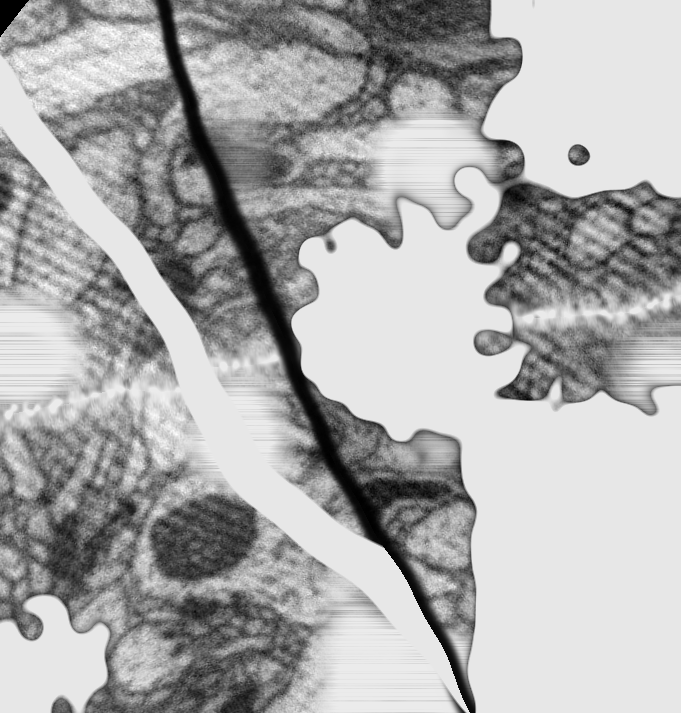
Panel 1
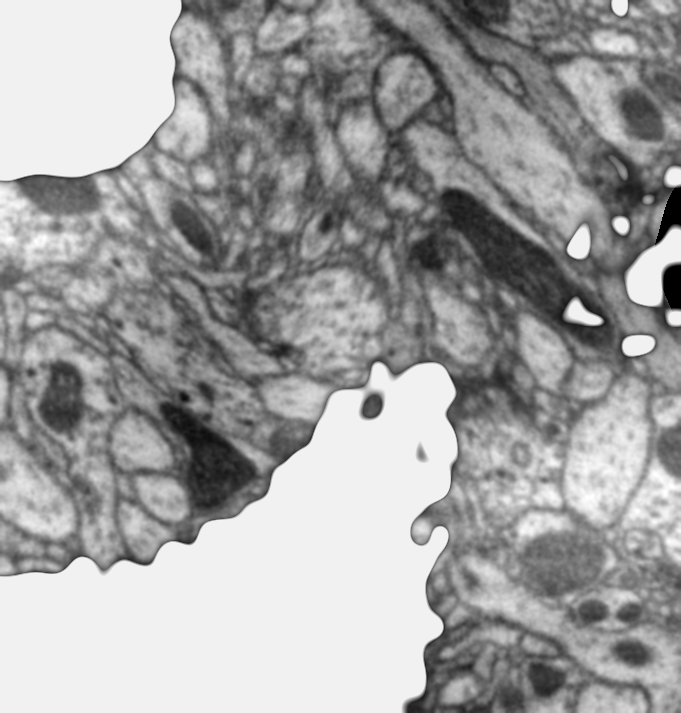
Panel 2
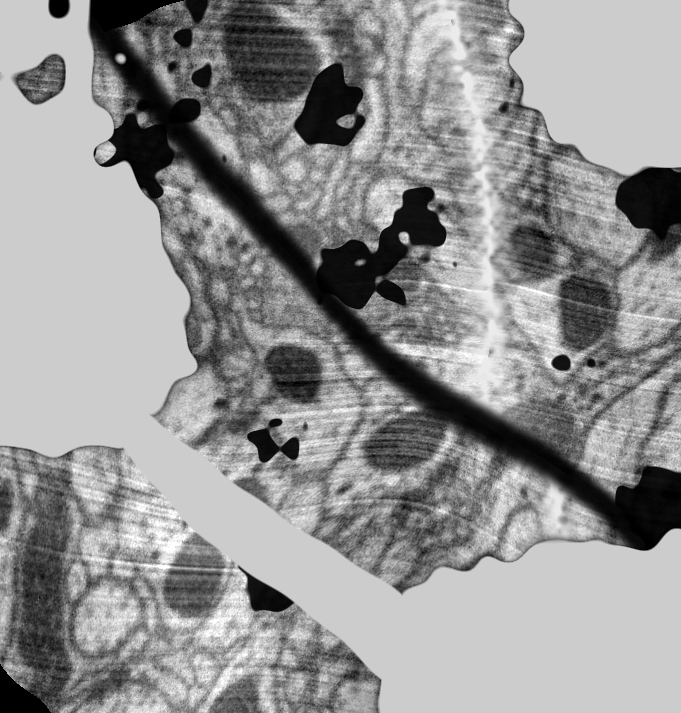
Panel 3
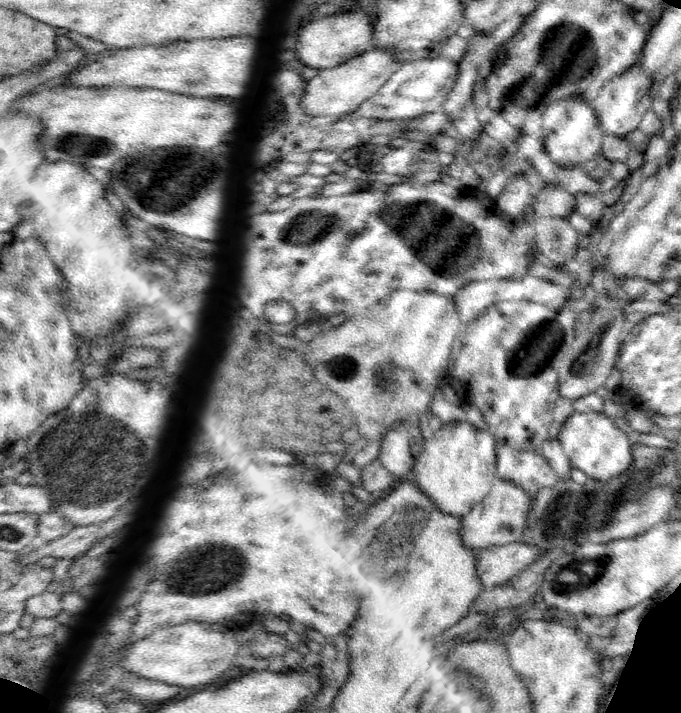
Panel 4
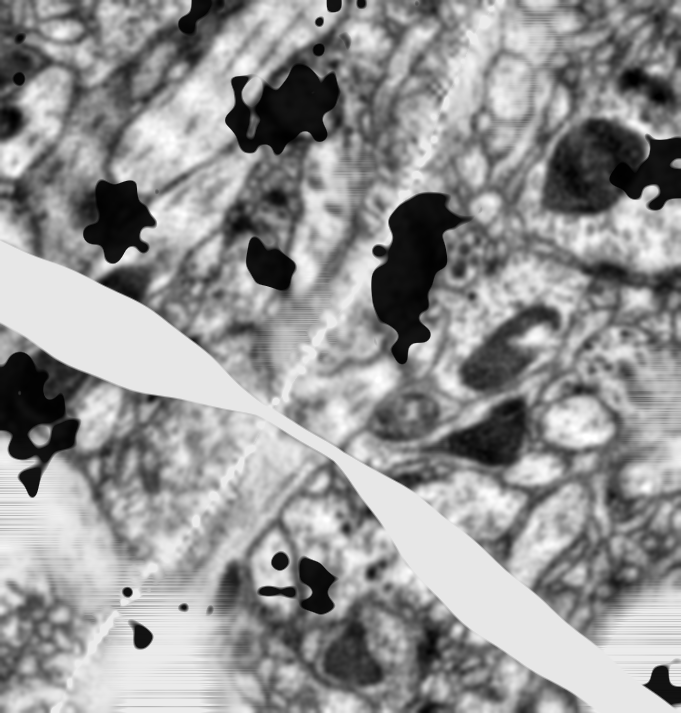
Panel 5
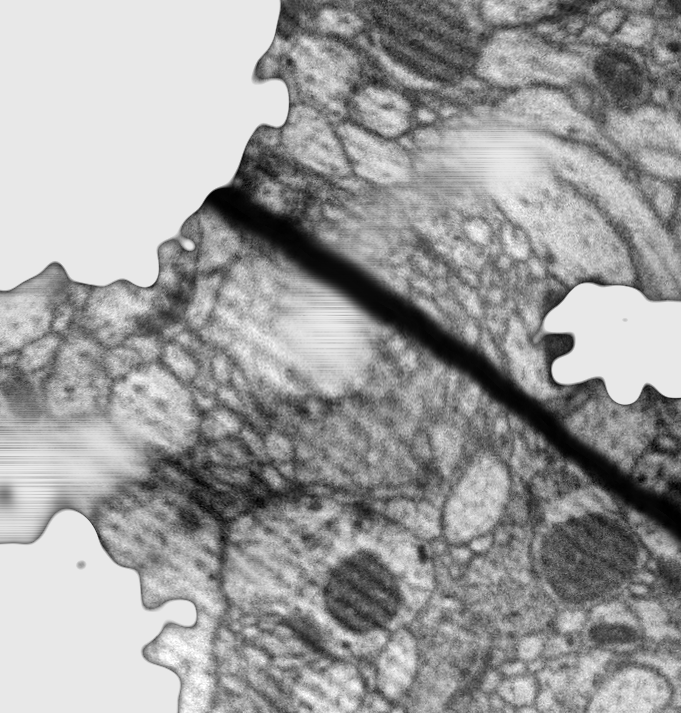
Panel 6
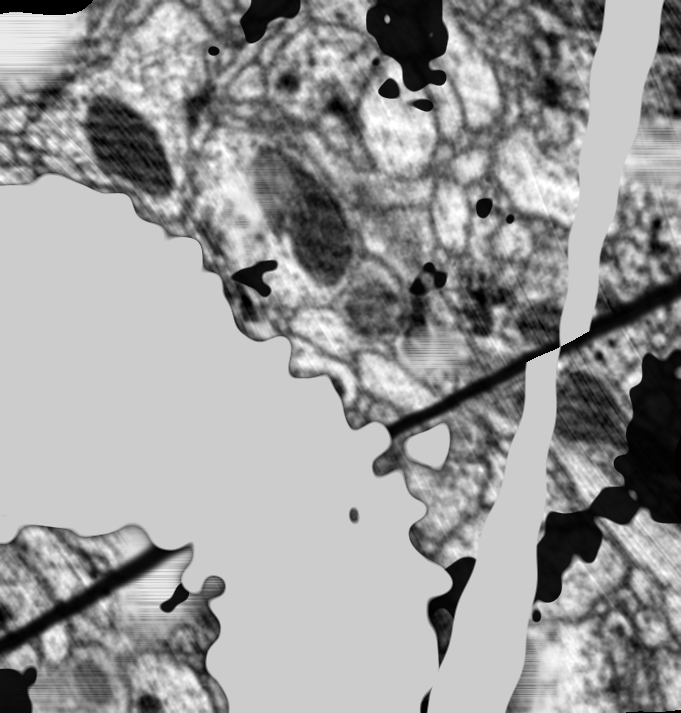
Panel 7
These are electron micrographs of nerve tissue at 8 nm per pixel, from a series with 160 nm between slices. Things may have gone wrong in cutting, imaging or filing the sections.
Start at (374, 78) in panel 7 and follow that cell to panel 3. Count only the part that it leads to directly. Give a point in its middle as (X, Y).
(183, 401)

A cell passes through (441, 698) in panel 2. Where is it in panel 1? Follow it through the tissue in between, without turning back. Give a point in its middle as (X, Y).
(7, 558)

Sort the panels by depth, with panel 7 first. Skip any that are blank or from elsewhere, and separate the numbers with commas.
7, 5, 2, 1, 6, 4, 3

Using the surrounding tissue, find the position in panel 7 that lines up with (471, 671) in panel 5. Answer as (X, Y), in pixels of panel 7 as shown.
(623, 210)

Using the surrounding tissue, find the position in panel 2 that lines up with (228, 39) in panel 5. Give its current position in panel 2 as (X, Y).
(454, 35)

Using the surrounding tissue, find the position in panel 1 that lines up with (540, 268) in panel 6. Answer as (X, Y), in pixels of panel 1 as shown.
(227, 129)

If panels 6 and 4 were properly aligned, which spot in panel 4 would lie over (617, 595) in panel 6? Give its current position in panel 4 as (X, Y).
(36, 498)

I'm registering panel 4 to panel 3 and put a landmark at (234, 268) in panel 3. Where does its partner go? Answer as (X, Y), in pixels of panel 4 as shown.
(322, 482)

